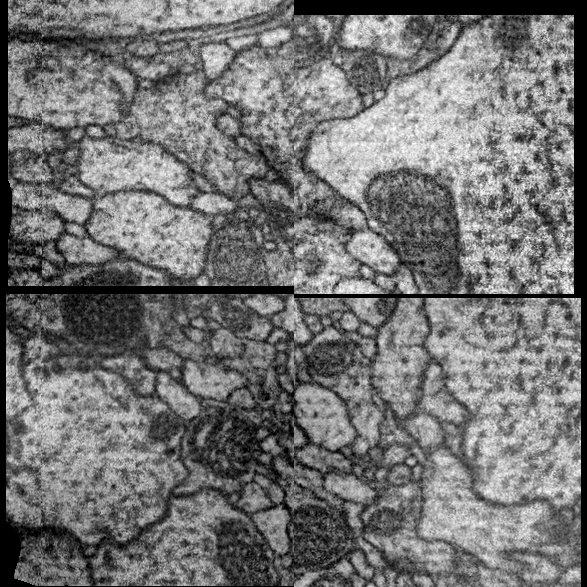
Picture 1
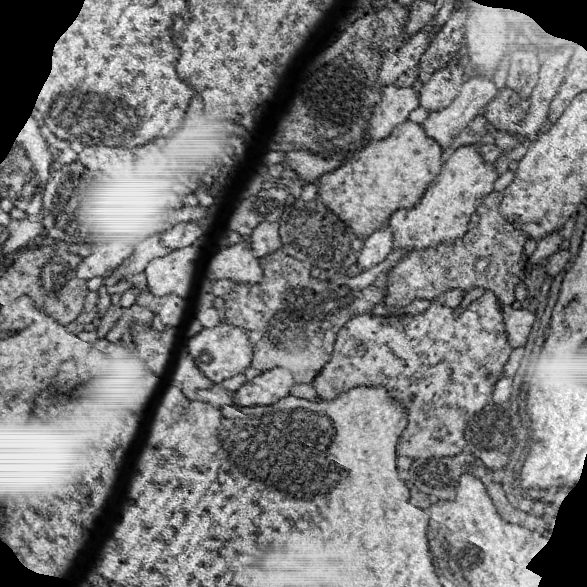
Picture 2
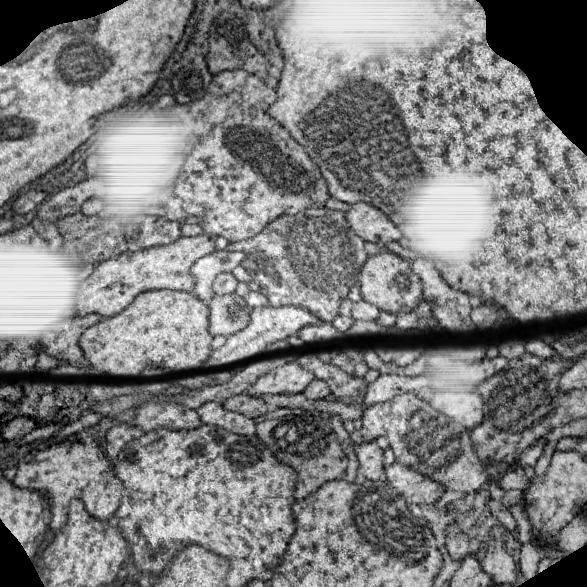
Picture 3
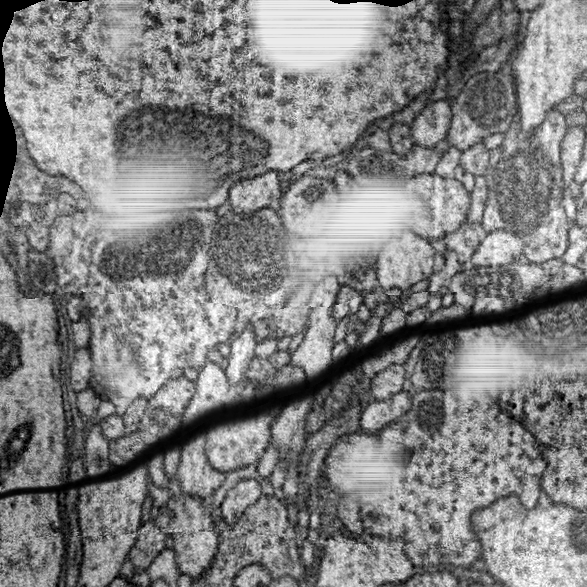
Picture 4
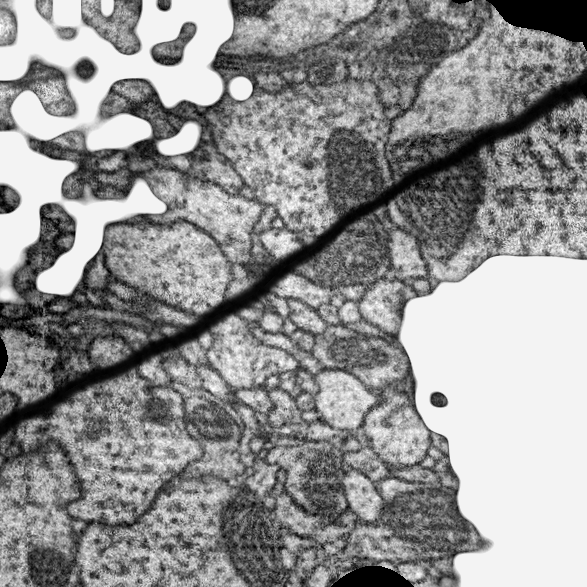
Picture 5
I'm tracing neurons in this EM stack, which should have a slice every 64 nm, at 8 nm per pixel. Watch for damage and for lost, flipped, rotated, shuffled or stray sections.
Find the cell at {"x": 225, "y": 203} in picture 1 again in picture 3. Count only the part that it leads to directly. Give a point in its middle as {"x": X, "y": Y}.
{"x": 206, "y": 269}

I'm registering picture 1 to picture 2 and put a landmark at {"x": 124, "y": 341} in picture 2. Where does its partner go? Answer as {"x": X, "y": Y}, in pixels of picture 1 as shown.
{"x": 413, "y": 431}

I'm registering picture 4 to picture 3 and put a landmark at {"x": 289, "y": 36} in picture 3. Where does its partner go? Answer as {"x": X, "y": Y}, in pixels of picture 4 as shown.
{"x": 52, "y": 160}

